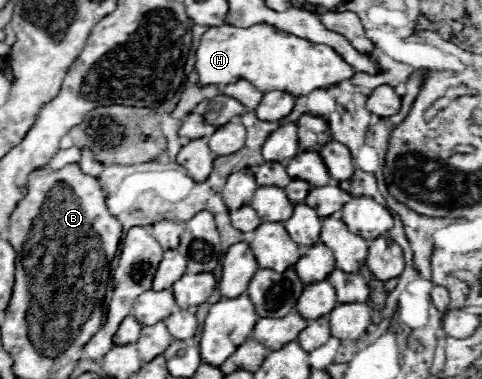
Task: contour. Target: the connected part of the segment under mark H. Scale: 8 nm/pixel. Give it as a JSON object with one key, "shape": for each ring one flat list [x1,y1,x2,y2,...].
{"shape":[[220,24,208,28,196,50,196,72,200,84,226,86,244,78,260,92,282,90,292,96,306,96,316,88,332,88,354,76,354,68,332,48,298,38,270,24,254,24,250,28]]}

